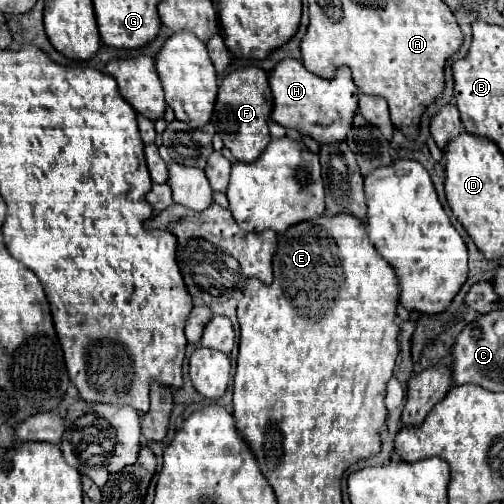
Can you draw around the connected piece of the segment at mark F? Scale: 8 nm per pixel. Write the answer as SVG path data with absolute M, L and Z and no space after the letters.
M241 66L221 80L211 122L217 128L217 134L221 136L223 144L235 156L235 160L255 160L265 150L271 140L267 128L271 108L273 98L265 70L257 66Z

